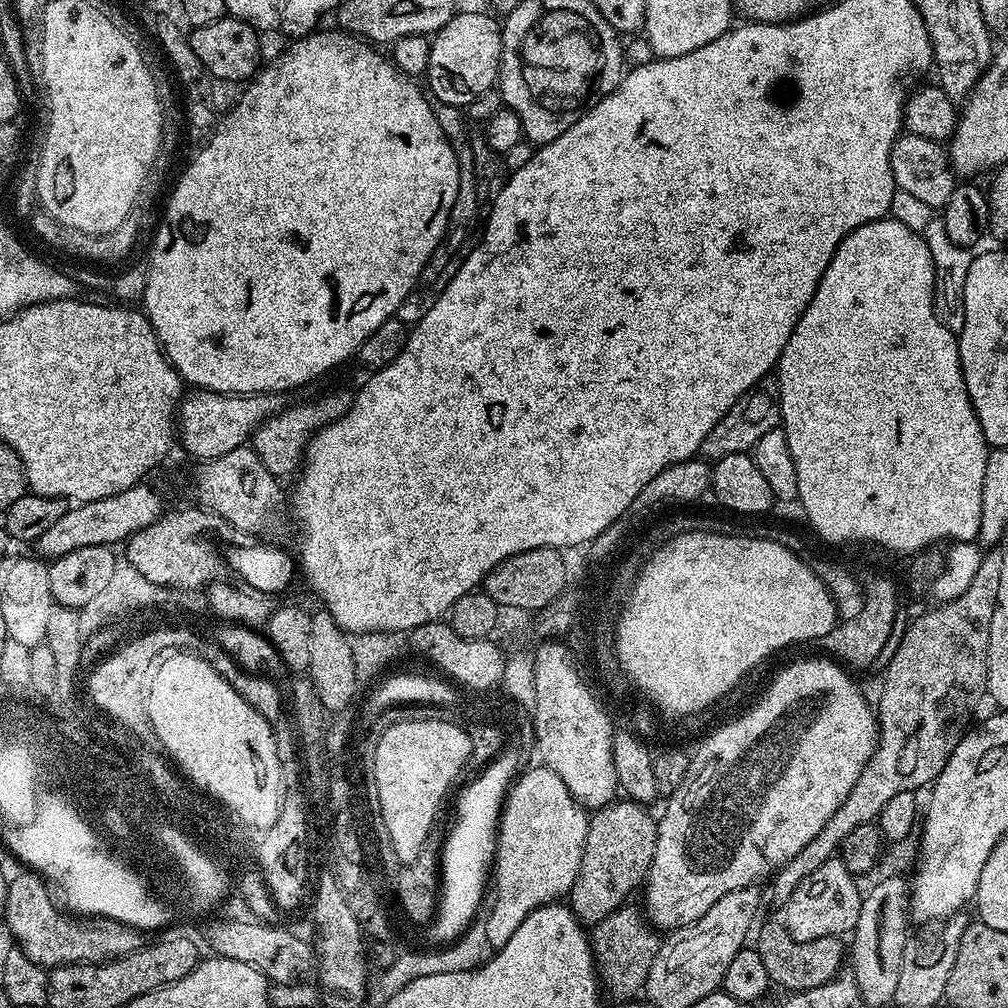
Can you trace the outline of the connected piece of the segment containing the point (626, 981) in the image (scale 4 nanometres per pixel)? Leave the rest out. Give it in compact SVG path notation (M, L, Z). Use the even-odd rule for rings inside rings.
M625 906L614 910L590 932L592 959L596 962L599 983L603 991L607 995L609 992L616 1000L628 1000L631 996L639 997L643 993L650 966L654 966L654 958L662 943L657 929L648 923L645 913L636 908Z

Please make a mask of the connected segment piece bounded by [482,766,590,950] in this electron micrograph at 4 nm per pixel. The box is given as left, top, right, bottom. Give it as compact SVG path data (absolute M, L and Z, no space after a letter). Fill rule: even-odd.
M547 766L539 767L519 773L518 779L509 787L502 805L496 833L494 871L490 876L492 909L482 922L486 926L489 949L492 950L506 946L506 942L514 938L514 930L518 930L518 926L522 926L522 922L526 922L526 918L534 910L538 910L543 904L567 897L578 878L578 866L582 866L589 813L576 803L576 799L572 797L570 790L566 790L566 784L558 778L558 774L554 774Z

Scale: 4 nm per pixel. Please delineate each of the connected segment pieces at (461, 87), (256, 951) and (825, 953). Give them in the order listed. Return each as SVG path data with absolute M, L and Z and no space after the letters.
M457 11L452 20L431 37L427 91L441 104L466 106L473 96L493 87L500 74L501 31L501 25L497 21L495 24L484 12Z
M224 920L214 923L206 932L211 939L211 951L215 955L234 958L236 961L246 962L254 965L264 975L277 984L289 984L299 976L298 962L311 959L311 947L303 941L304 938L290 934L290 932L279 925L274 926L266 922L244 920Z
M779 919L762 924L755 929L754 947L758 958L762 958L766 974L770 974L773 985L781 984L788 988L789 993L814 990L814 986L822 986L833 980L837 972L845 967L846 944L841 937L827 936L814 938L810 942L796 942L794 938L790 938L786 926Z

